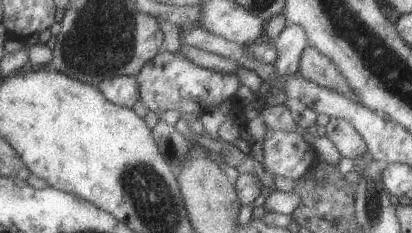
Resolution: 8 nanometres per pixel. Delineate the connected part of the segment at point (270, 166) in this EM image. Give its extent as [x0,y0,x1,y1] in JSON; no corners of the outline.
[262,128,315,181]

